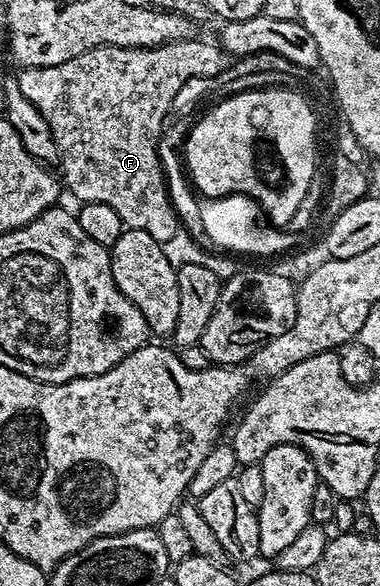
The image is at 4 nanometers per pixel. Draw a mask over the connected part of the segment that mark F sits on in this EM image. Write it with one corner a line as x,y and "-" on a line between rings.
200,40
166,43
158,47
103,45
82,55
74,55
74,59
66,59
66,63
58,63
54,67
20,69
18,73
22,95
26,95
26,99
38,107
42,119
50,123
54,143
60,152
59,172
67,192
69,189
80,203
106,203
106,207
114,207
127,228
146,231
146,235
161,243
173,238
182,228
168,194
160,161
163,117
187,80
195,77
216,79
226,68
226,54
221,46

